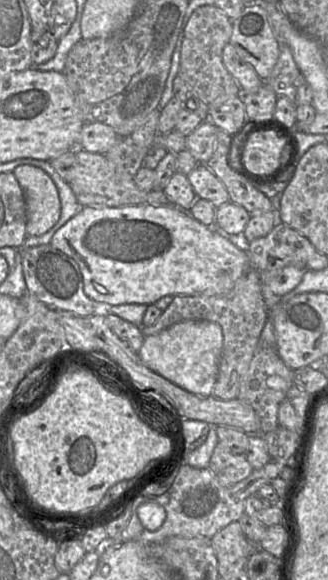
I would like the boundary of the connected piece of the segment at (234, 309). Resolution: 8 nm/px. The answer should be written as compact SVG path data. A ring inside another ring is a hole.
M250 267L237 281L232 292L220 295L176 295L152 326L140 328L146 337L184 320L207 320L218 323L222 328L223 347L219 372L211 395L221 400L230 400L237 397L243 376L248 371L270 316L268 305L259 307L259 300L264 301L260 295L260 276Z

